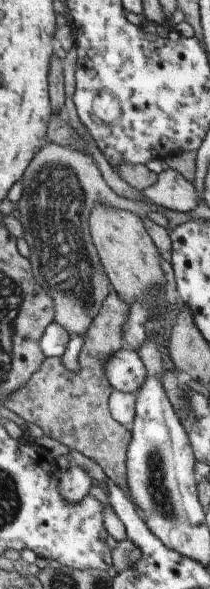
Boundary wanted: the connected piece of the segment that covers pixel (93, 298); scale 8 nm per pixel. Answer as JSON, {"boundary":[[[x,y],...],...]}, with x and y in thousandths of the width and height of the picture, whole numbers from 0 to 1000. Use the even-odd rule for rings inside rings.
{"boundary":[[[276,243],[224,244],[162,265],[95,311],[114,314],[114,328],[81,341],[86,375],[114,385],[110,404],[143,424],[133,440],[152,448],[152,460],[190,487],[257,511],[252,545],[295,552],[343,574],[410,569],[529,492],[524,475],[476,447],[419,379],[419,368],[457,345],[595,355],[671,370],[710,357],[786,362],[810,368],[810,389],[914,374],[900,358],[895,363],[871,358],[838,360],[710,341],[562,333],[505,312],[419,258],[390,260],[343,250],[295,250]]]}

